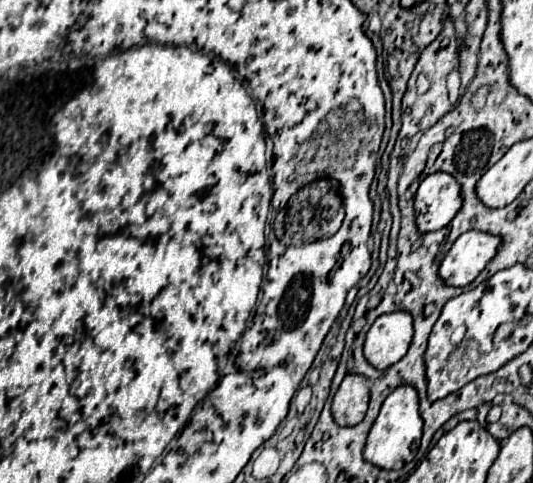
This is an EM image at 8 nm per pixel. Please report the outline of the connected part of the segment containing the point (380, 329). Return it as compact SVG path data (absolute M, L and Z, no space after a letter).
M407 311L381 315L367 333L365 357L375 369L385 371L407 353L411 337L413 321Z

